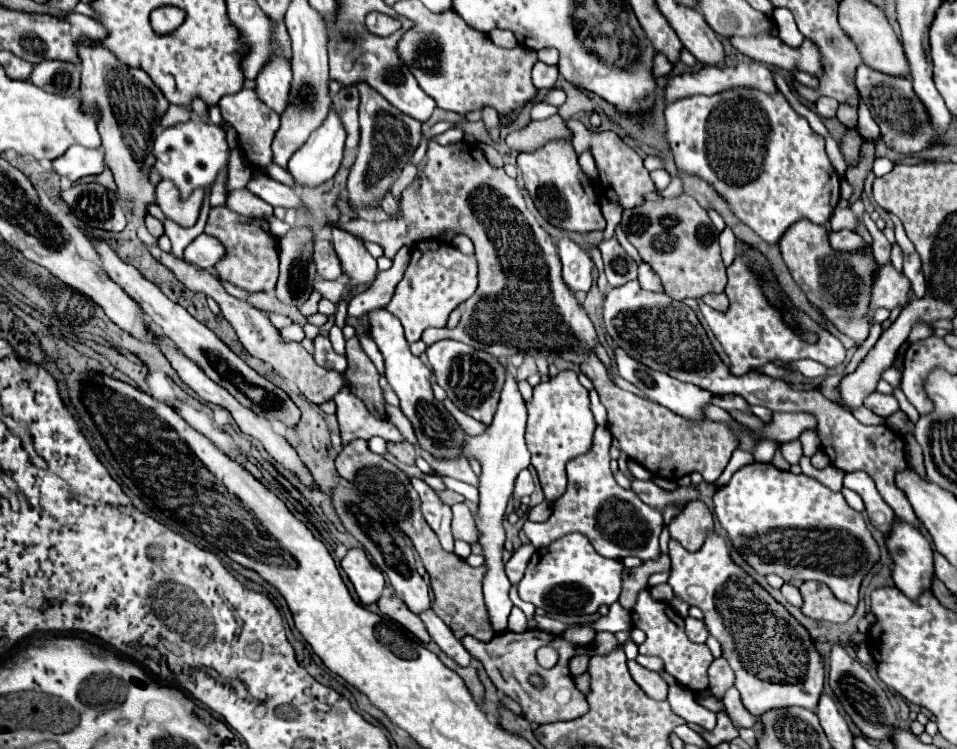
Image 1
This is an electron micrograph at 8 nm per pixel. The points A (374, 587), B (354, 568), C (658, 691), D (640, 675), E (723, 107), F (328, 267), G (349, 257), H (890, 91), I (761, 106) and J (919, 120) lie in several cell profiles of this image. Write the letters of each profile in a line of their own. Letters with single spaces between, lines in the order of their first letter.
A B
C D
E I
F
G
H J

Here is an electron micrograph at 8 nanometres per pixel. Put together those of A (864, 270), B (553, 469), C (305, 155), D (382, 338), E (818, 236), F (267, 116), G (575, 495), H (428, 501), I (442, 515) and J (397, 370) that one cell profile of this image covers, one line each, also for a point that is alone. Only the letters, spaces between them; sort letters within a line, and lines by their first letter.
A E
B
C
D J
F
G
H I

